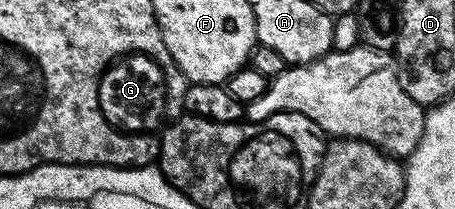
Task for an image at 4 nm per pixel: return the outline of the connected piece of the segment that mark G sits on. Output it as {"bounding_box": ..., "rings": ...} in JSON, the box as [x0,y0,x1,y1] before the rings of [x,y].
{"bounding_box":[98,54,168,134],"rings":[[[137,54],[111,64],[98,80],[98,105],[104,118],[118,131],[127,134],[153,133],[153,128],[157,129],[163,123],[162,115],[168,107],[166,83],[160,66],[152,58]]]}

